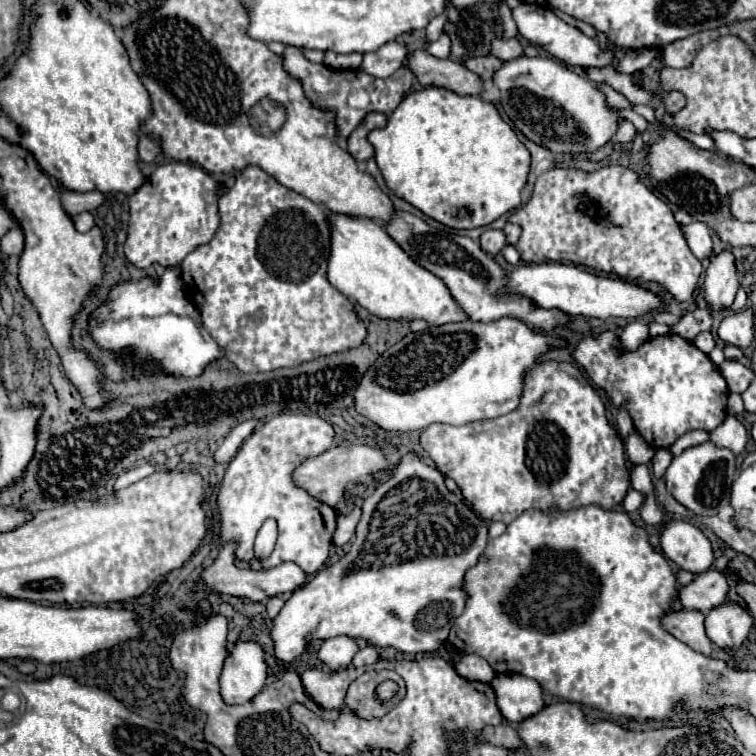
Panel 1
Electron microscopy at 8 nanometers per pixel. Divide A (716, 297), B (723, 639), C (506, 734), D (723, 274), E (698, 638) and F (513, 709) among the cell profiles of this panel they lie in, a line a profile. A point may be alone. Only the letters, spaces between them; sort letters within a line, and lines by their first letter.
A D
B
C
E
F

